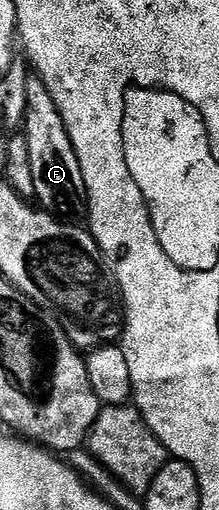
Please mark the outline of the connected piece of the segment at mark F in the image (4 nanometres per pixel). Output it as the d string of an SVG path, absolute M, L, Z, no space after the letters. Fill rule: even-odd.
M34 73L28 74L27 80L29 109L23 119L21 137L29 145L29 169L33 173L35 199L42 210L49 211L56 217L79 217L75 215L82 211L84 214L88 210L87 186L81 177L81 161L77 161L69 129L65 129L57 101L53 101L45 81L41 81Z

